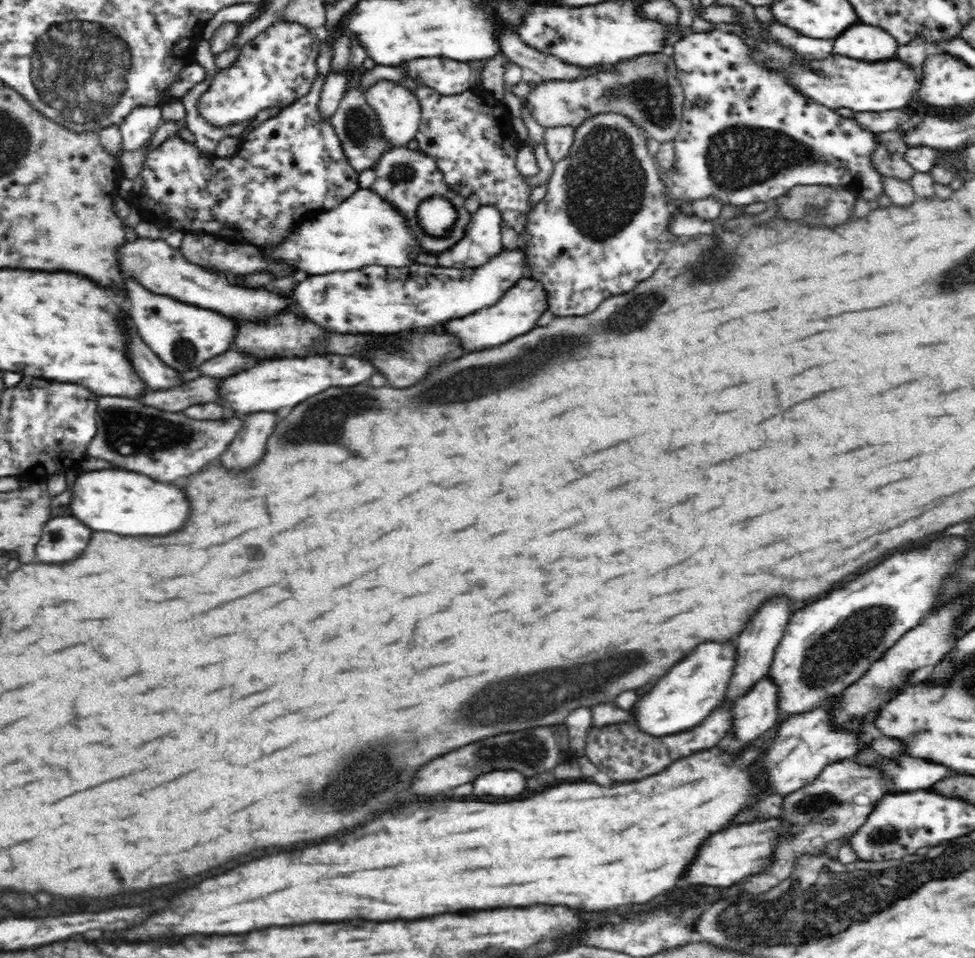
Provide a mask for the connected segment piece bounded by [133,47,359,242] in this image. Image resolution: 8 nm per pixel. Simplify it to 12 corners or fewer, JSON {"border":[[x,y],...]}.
{"border":[[309,91],[220,159],[166,136],[142,216],[262,242],[359,188]]}

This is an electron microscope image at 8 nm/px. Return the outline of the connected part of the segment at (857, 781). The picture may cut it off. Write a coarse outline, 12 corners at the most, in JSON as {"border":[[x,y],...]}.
{"border":[[856,756],[784,795],[752,892],[866,820],[890,790]]}

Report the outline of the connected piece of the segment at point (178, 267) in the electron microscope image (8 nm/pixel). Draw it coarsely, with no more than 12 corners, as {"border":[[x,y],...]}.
{"border":[[162,239],[127,241],[125,275],[149,290],[238,316],[284,306],[230,286]]}

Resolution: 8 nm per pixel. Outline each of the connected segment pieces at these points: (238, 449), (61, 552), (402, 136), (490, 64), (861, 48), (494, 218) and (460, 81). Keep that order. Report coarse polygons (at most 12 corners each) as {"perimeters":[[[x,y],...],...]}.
{"perimeters":[[[255,410],[219,460],[230,467],[260,458],[279,415]],[[50,515],[40,527],[42,562],[74,558],[90,530],[73,515]],[[383,78],[365,91],[393,146],[415,138],[422,122],[416,89]],[[504,52],[476,60],[483,90],[503,98],[502,83],[509,65]],[[854,22],[834,38],[834,52],[880,60],[898,46],[885,28]],[[480,203],[466,236],[437,253],[445,268],[479,268],[505,250],[498,207]],[[446,57],[406,64],[409,76],[446,96],[469,90],[474,73]]]}

